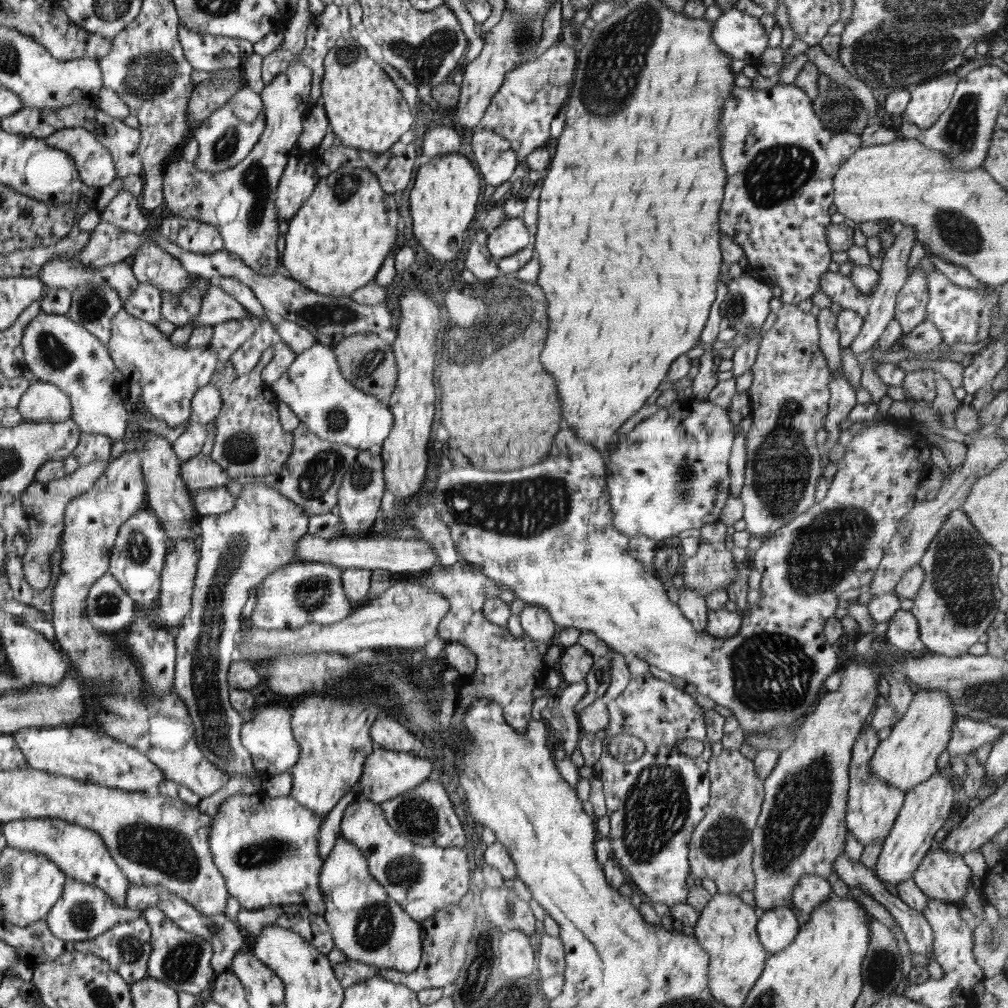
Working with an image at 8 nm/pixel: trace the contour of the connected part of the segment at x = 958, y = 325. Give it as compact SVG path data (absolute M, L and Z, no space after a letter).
M940 272L921 273L928 278L928 302L926 303L926 319L940 331L941 338L951 346L956 342L975 344L989 338L991 328L991 316L994 305L997 304L999 295L997 290L985 292L982 290L970 290L970 288L960 288L954 282L950 282L944 274Z

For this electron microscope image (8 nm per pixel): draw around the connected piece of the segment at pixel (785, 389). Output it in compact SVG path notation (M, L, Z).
M783 304L776 314L774 324L758 346L751 370L753 381L749 387L749 402L753 423L743 435L747 448L747 465L740 498L743 501L743 519L746 521L747 531L765 541L775 530L788 524L798 514L806 512L815 503L817 483L823 474L816 434L820 428L824 428L829 411L831 374L819 346L817 316L810 312L799 312L795 305Z

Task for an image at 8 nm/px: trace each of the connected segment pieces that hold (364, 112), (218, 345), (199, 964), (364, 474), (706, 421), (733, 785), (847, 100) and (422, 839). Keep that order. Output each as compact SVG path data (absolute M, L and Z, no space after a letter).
M354 37L339 38L328 51L323 67L320 101L332 132L344 146L379 155L410 130L414 117L406 99Z
M245 316L239 320L227 320L213 325L210 346L216 351L220 365L228 363L230 357L242 348L244 342L253 337L257 322Z
M147 908L142 911L142 917L151 928L152 950L147 960L147 977L163 981L178 992L199 995L206 991L214 978L211 967L212 945L207 939L180 928L159 908Z
M369 450L359 451L354 465L343 476L337 496L336 513L340 522L344 524L344 534L362 534L371 530L376 518L380 517L380 502L385 492L385 480L383 475L384 461L381 455L376 455Z
M695 397L678 398L670 407L660 408L632 431L621 435L616 449L612 449L608 457L608 465L605 465L614 526L627 538L643 534L657 543L678 536L684 530L698 530L705 524L718 522L731 495L728 458L735 441L736 432L728 417L728 409Z
M723 750L720 756L711 756L708 766L711 780L711 797L704 818L699 822L689 842L689 865L695 878L711 878L720 893L739 895L744 890L753 890L755 874L752 868L754 847L752 832L756 828L764 800L764 781L758 778L752 760L745 758L740 751Z
M819 73L818 96L812 100L813 109L820 118L820 124L825 125L832 133L852 131L862 134L866 128L868 114L861 101L843 84Z
M427 778L422 784L413 787L411 791L400 794L392 800L380 804L386 821L400 838L410 840L423 847L464 847L467 843L464 830L454 811L455 806L450 801L444 786Z

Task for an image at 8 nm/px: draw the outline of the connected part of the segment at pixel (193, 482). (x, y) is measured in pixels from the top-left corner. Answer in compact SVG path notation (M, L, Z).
M202 453L182 462L182 477L191 495L196 495L206 488L226 486L230 482L227 471L217 465L210 456Z

